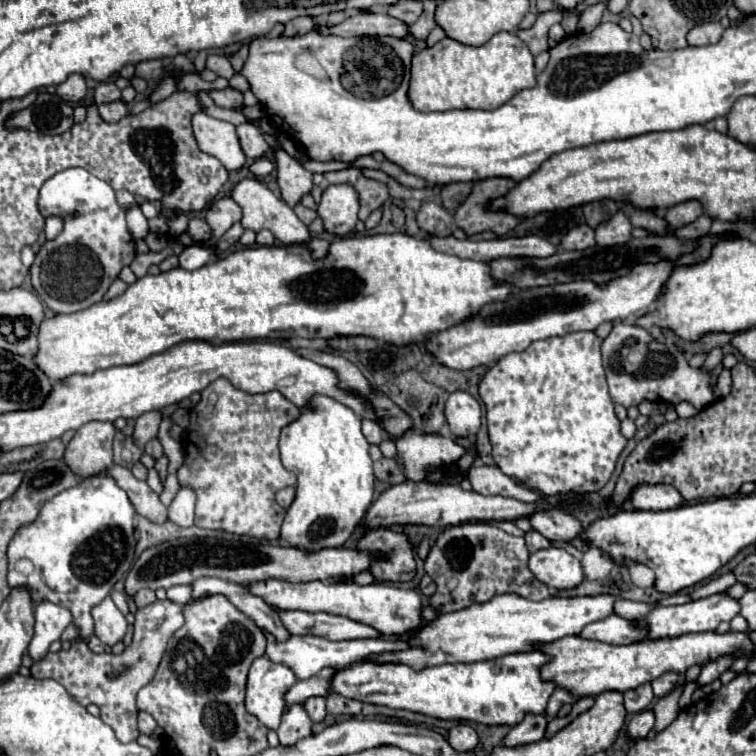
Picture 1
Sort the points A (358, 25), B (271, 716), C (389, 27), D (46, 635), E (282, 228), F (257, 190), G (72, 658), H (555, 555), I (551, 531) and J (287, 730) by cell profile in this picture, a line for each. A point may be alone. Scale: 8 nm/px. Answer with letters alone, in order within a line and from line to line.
A C
B
D
E F
G
H
I
J

